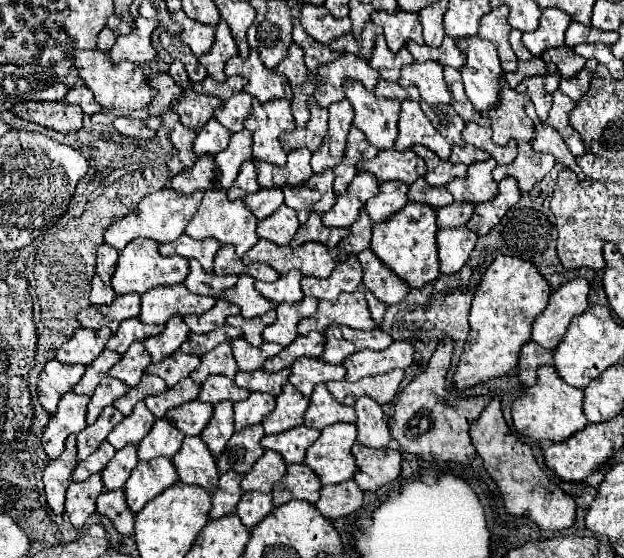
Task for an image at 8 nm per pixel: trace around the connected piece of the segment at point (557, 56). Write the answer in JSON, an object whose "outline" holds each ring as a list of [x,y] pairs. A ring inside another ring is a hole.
{"outline":[[[560,46],[560,48],[554,48],[554,50],[548,50],[548,54],[550,54],[550,62],[556,64],[558,72],[562,76],[566,76],[566,78],[578,74],[578,70],[582,70],[584,62],[586,62],[582,56],[574,54],[574,50],[568,48],[568,46]]]}

